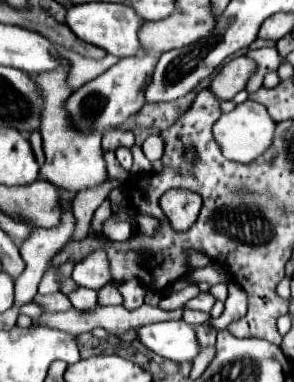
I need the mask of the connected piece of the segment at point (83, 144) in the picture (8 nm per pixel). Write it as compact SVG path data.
M63 59L57 69L43 71L33 77L35 85L39 87L39 97L43 101L43 115L41 115L41 135L43 135L43 149L45 149L45 165L41 167L39 175L41 179L63 187L63 189L73 189L73 191L83 191L87 187L101 185L107 179L105 171L105 161L103 161L103 149L101 149L101 135L91 131L91 133L81 133L71 125L71 119L65 109L65 101L73 93L69 87L69 69L71 61Z

